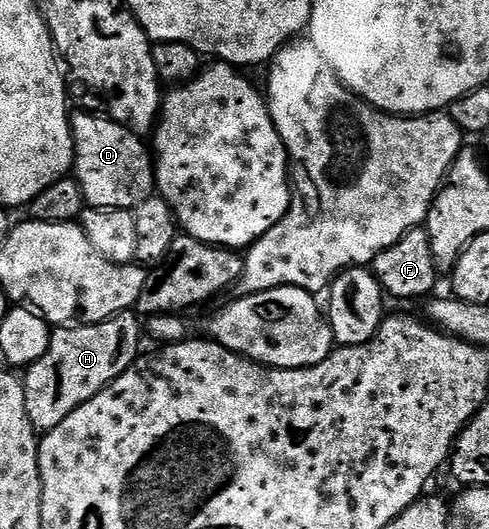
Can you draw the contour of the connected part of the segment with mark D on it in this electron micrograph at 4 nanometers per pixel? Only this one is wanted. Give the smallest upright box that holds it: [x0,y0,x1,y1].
[71,112,156,211]

